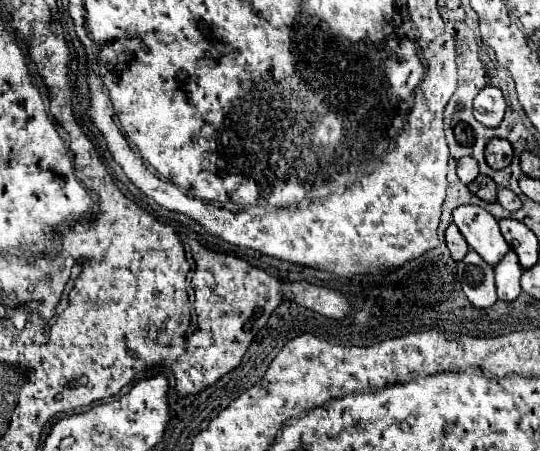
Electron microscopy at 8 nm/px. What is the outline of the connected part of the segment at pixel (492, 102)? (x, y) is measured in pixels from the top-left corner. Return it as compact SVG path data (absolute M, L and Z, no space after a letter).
M483 87L473 103L473 115L485 127L499 127L505 115L505 99L499 87Z

